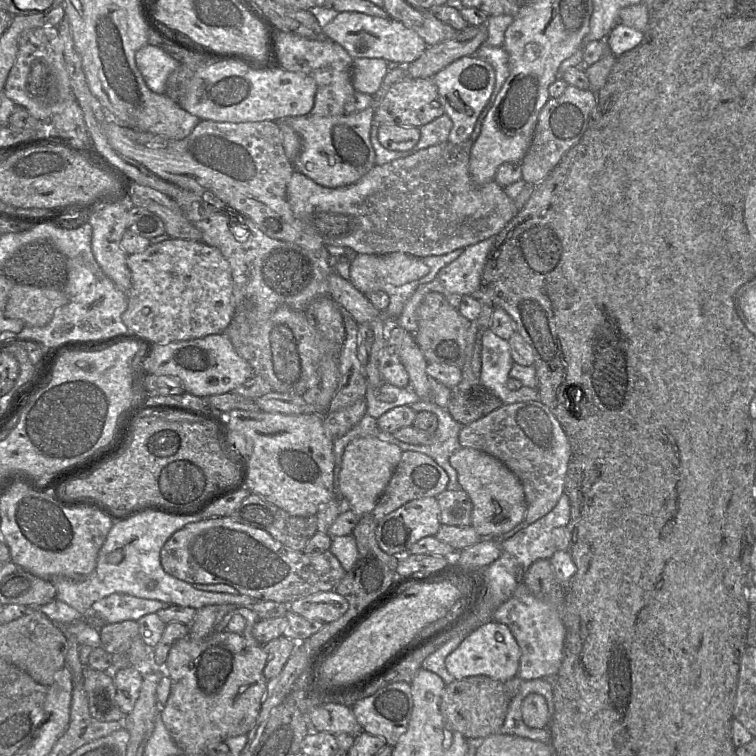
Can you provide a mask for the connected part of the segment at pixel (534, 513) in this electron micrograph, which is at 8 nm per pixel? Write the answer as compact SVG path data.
M541 401L503 404L479 420L463 426L459 433L461 447L473 448L500 460L521 482L528 525L548 514L564 493L572 449L561 424Z

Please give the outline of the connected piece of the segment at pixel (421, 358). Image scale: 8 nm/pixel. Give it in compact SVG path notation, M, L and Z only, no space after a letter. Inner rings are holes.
M408 333L404 337L399 356L408 373L411 388L420 400L430 401L431 388L426 370L428 361L418 346L414 334Z

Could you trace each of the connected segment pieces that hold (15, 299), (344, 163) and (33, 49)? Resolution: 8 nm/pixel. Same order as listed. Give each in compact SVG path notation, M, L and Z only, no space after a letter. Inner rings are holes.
M15 284L10 291L5 316L22 320L25 326L43 327L50 323L55 311L68 303L61 288L45 288Z
M406 66L389 69L380 89L373 95L373 104L362 111L329 117L305 115L284 119L302 141L302 149L293 162L295 171L328 188L345 187L360 180L376 165L375 152L370 140L374 111L388 88L407 77L409 76Z
M57 27L33 28L22 34L16 61L7 78L3 95L43 122L49 122L63 104L75 100L65 64L63 40Z

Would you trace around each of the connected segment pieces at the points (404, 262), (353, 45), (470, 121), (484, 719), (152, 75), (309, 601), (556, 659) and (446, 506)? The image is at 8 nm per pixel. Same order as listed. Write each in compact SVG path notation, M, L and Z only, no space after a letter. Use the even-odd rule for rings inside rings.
M401 252L383 255L358 254L351 262L350 281L363 294L384 290L386 285L401 286L417 281L429 272L429 267L420 257Z
M342 12L322 28L326 37L343 47L353 58L380 58L387 63L408 65L418 59L428 47L425 41L401 22L357 12Z
M476 55L464 56L437 72L432 80L444 99L444 113L452 120L452 129L447 140L452 143L468 140L480 112L492 94L495 83L494 68Z
M471 676L446 685L441 700L441 713L447 724L467 739L484 739L498 733L504 723L510 697L504 682L487 676Z
M150 44L136 52L135 61L146 85L157 94L165 94L167 79L180 64L162 48Z
M324 591L295 599L288 604L288 608L308 620L329 623L346 613L348 601L335 591Z
M519 585L511 598L494 612L493 620L508 626L520 647L521 657L518 676L522 680L553 679L557 675L564 656L566 628L554 606L533 596L526 585Z
M445 490L436 496L441 525L470 526L473 505L464 490Z

